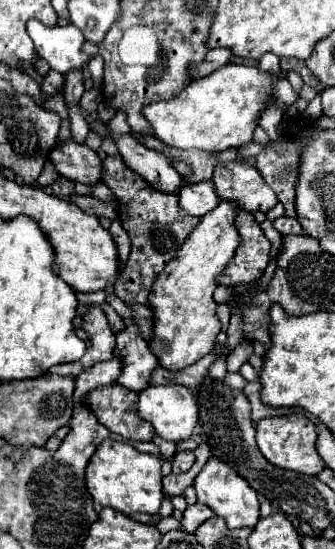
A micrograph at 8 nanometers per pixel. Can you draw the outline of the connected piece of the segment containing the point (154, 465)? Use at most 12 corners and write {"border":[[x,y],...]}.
{"border":[[102,440],[86,466],[96,512],[156,514],[158,456]]}

